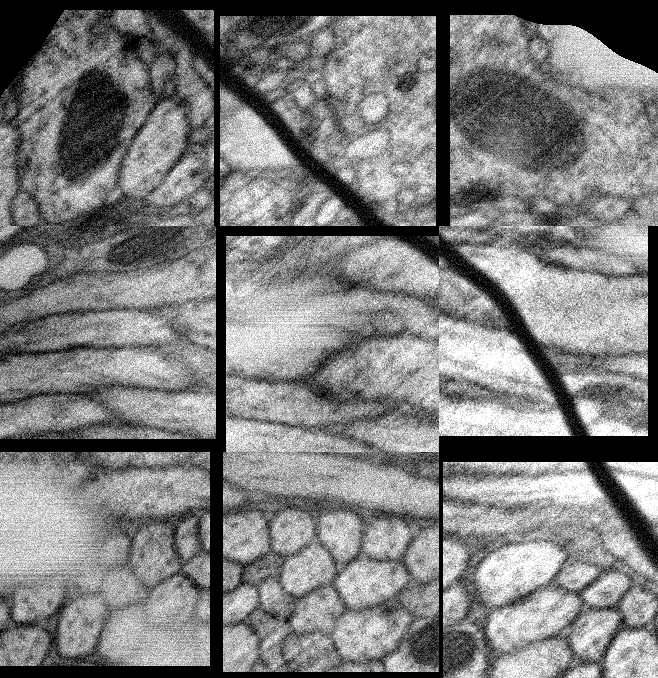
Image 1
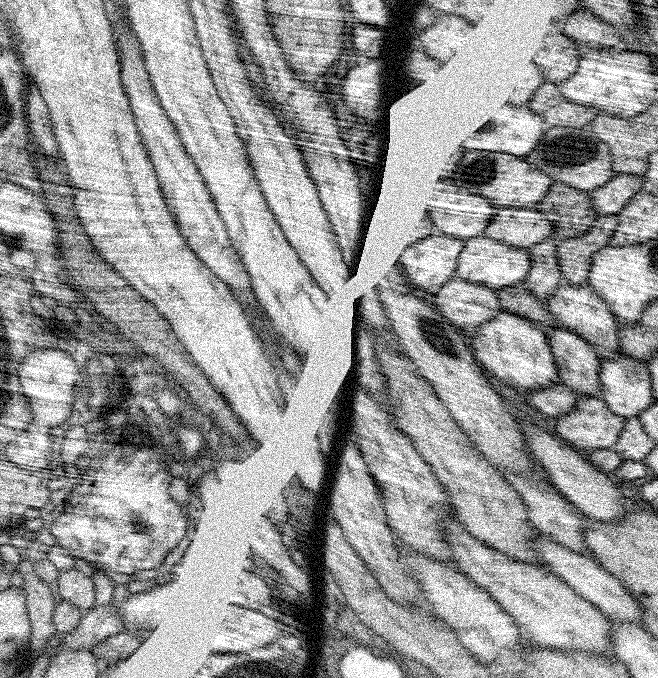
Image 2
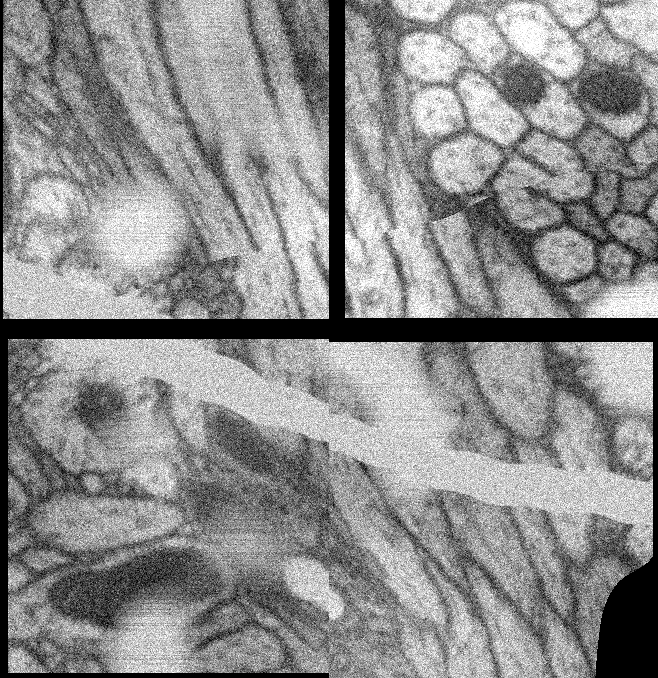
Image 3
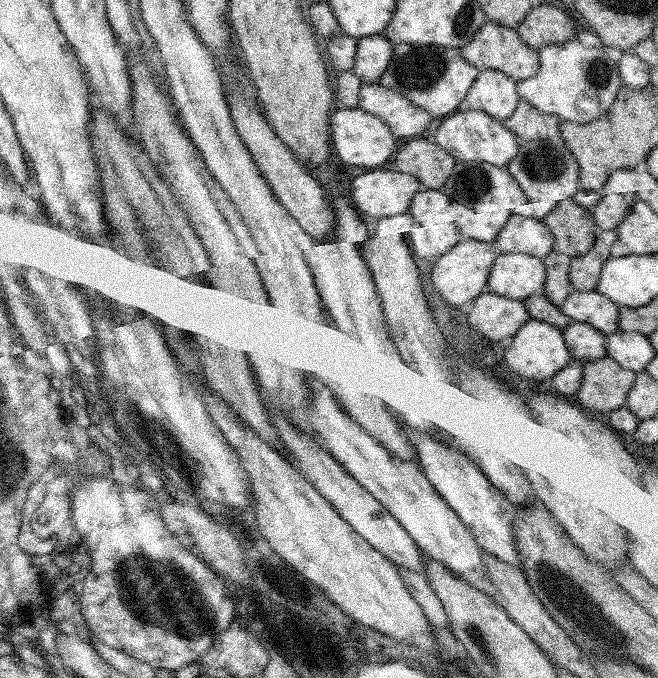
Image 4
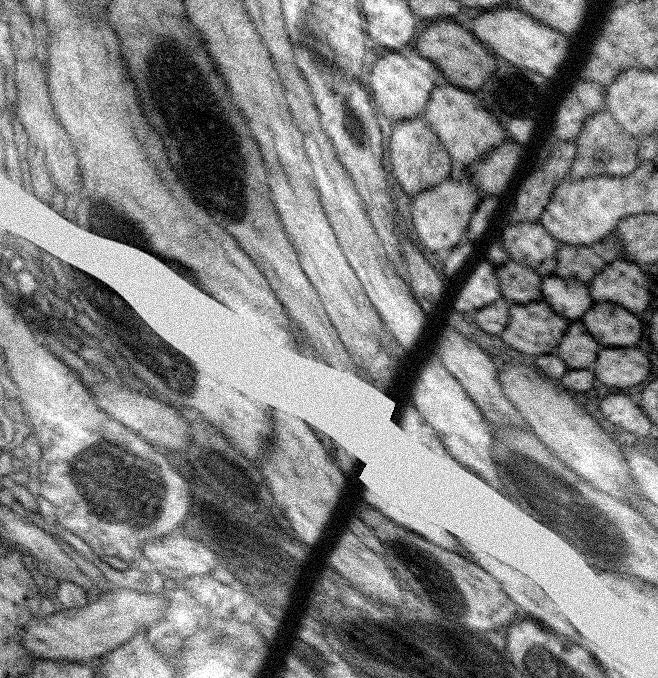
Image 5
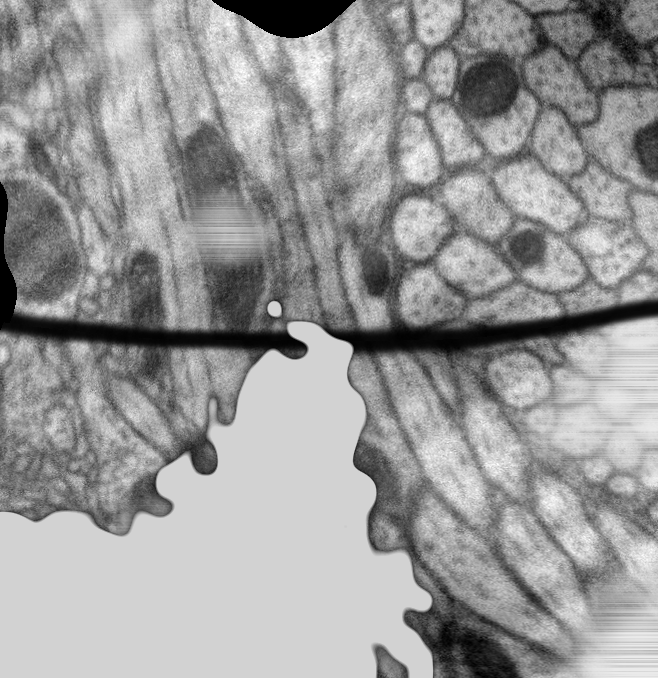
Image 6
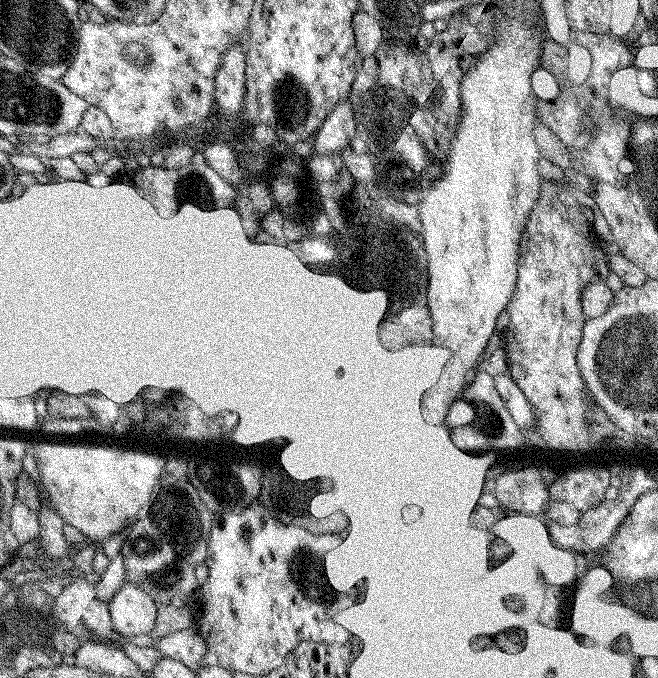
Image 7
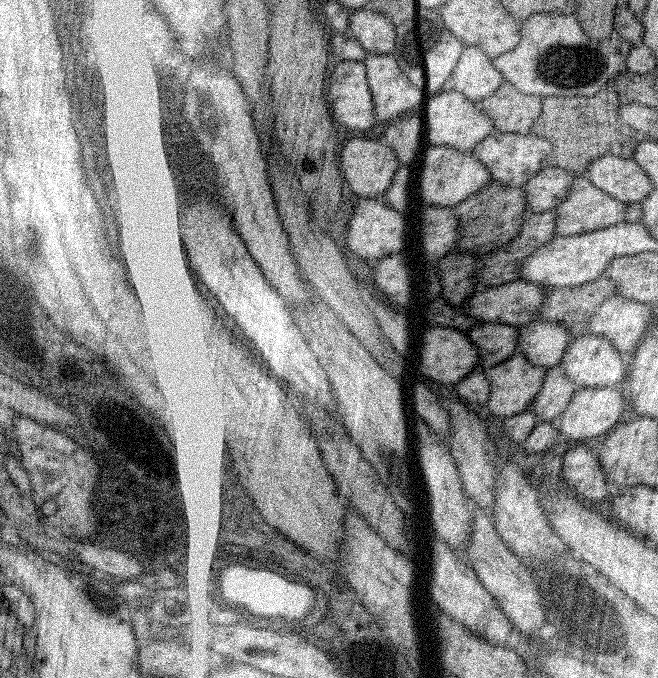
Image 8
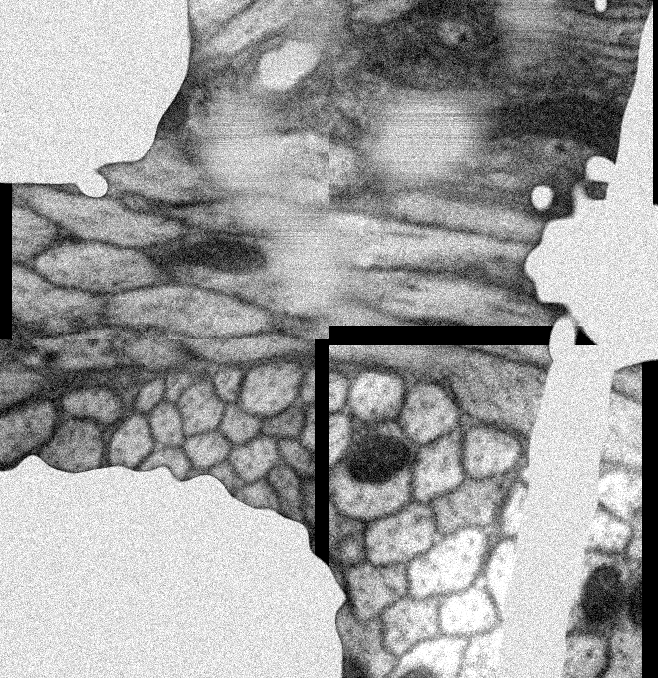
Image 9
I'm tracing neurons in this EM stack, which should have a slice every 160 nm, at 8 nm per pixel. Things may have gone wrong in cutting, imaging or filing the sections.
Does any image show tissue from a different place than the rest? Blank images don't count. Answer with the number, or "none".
7

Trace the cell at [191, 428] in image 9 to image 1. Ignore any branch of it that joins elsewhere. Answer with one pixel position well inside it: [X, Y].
[151, 550]

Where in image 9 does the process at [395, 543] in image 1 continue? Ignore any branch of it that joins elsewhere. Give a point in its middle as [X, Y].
[429, 412]

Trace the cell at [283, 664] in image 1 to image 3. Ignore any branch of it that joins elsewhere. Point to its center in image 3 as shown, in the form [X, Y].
[634, 193]

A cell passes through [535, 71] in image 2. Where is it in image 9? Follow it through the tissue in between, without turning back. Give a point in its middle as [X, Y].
[473, 610]

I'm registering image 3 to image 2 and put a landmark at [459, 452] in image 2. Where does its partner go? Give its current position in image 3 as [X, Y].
[448, 374]

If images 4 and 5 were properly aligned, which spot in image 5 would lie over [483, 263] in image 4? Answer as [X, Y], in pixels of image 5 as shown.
[480, 202]

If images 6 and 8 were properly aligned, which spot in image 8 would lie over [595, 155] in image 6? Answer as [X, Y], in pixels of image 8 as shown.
[522, 75]

